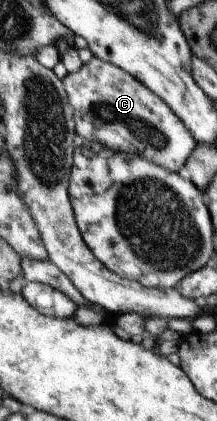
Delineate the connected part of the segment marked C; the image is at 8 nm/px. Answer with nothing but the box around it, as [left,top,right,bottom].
[61,57,196,172]

